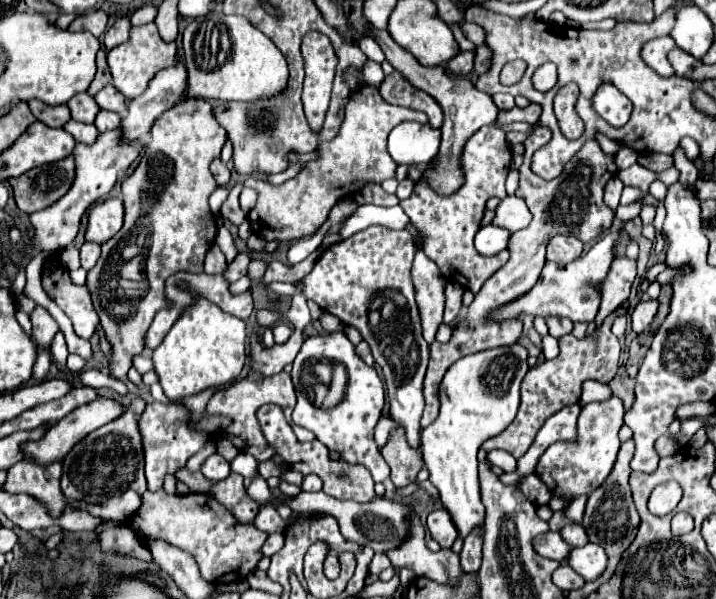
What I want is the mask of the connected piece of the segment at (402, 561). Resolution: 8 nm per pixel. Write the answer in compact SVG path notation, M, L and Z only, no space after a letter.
M412 513L410 523L412 535L406 539L406 543L394 551L388 551L392 565L398 569L408 567L416 575L430 577L438 583L456 583L456 579L462 575L458 555L451 549L441 549L438 553L432 553L424 545L424 529L416 513Z

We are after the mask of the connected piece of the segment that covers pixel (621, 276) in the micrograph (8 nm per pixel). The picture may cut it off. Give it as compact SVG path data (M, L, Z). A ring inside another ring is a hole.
M616 255L614 263L608 271L608 277L600 285L602 303L600 303L600 311L596 315L596 325L602 325L602 321L618 305L622 305L628 299L634 277L636 277L636 261L632 261L628 257L622 257L622 255Z

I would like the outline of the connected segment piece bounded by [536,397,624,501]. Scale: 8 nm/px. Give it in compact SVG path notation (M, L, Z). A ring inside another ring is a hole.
M618 397L602 403L588 403L582 407L582 413L578 417L576 441L556 441L542 453L536 465L536 475L542 483L546 483L554 497L572 501L576 499L576 495L588 497L602 485L602 481L610 475L620 449L618 429L622 427L622 415L624 407Z

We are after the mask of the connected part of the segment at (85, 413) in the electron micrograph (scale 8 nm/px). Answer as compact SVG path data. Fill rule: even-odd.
M106 397L106 399L96 399L92 403L86 403L84 407L78 407L76 411L68 413L64 419L56 421L56 423L50 423L46 433L38 439L38 441L28 441L28 443L22 443L22 451L24 451L24 457L36 461L36 463L56 463L56 459L64 459L64 455L68 455L68 451L80 441L84 439L84 435L88 435L90 431L94 431L96 427L102 427L104 423L110 423L112 419L116 419L118 415L122 413L122 405L116 403L114 399Z

